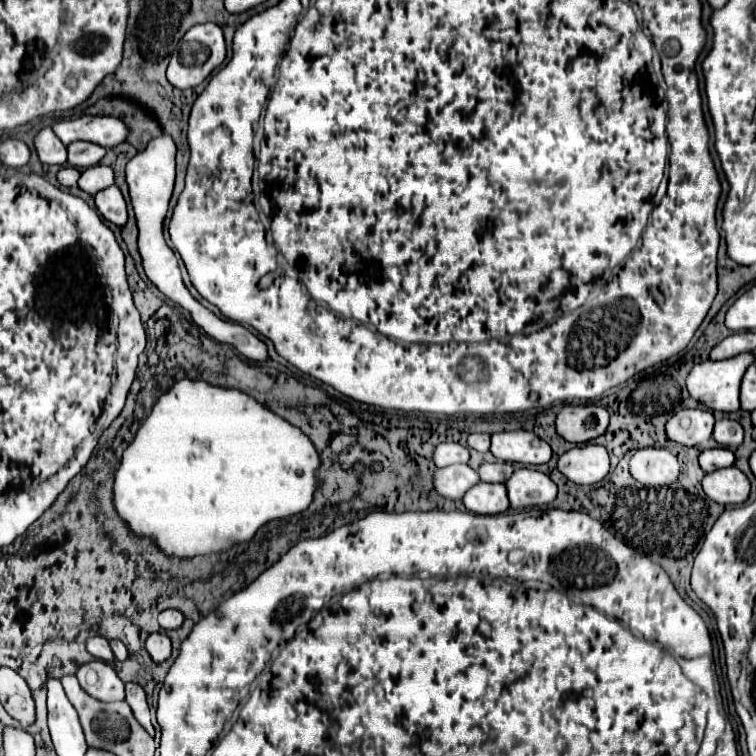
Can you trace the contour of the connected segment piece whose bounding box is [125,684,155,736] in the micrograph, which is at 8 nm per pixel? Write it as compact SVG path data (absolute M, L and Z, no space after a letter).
M125 684L125 700L127 704L131 706L137 722L153 736L153 724L151 724L151 716L149 716L149 706L147 706L147 700L145 700L145 692L139 684Z

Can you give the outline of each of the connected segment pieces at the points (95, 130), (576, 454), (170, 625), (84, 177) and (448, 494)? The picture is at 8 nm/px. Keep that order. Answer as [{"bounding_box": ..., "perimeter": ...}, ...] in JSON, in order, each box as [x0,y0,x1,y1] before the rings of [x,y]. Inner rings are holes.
[{"bounding_box":[51,116,127,148],"perimeter":[[[81,116],[75,120],[57,120],[51,130],[67,146],[75,140],[87,140],[113,148],[127,138],[127,126],[113,116]]]},{"bounding_box":[557,442,609,484],"perimeter":[[[589,442],[565,452],[557,466],[575,484],[595,484],[609,474],[609,452],[605,446]]]},{"bounding_box":[159,610,183,630],"perimeter":[[[165,610],[159,614],[161,630],[177,630],[183,624],[183,614],[179,610]]]},{"bounding_box":[79,164,115,196],"perimeter":[[[97,164],[93,168],[85,168],[79,178],[79,188],[91,196],[95,196],[99,190],[103,190],[111,184],[115,184],[113,170],[109,166],[101,166],[101,164]]]},{"bounding_box":[435,464,481,500],"perimeter":[[[453,464],[439,468],[435,472],[435,488],[443,498],[461,500],[469,488],[473,488],[481,478],[469,464]]]}]

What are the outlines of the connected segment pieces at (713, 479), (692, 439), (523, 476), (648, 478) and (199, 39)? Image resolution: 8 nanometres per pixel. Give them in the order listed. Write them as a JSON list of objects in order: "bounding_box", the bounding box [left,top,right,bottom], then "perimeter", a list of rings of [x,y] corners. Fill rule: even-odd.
[{"bounding_box":[703,466,749,504],"perimeter":[[[735,466],[721,468],[705,474],[703,490],[717,504],[743,504],[749,496],[749,480]]]},{"bounding_box":[667,410,715,446],"perimeter":[[[679,410],[675,412],[667,426],[667,438],[683,446],[697,446],[711,438],[715,418],[707,410]]]},{"bounding_box":[505,468,557,510],"perimeter":[[[529,468],[515,470],[513,476],[505,482],[505,486],[513,510],[545,506],[551,504],[557,496],[555,482],[547,474]]]},{"bounding_box":[629,448,679,488],"perimeter":[[[665,448],[637,450],[629,462],[631,476],[647,488],[671,486],[679,476],[677,458]]]},{"bounding_box":[167,22,225,88],"perimeter":[[[207,22],[207,24],[197,24],[193,26],[183,40],[177,46],[177,52],[171,56],[169,68],[167,68],[167,80],[175,86],[175,88],[195,88],[199,86],[217,66],[221,66],[221,62],[225,60],[225,40],[223,40],[223,32],[217,24]]]}]

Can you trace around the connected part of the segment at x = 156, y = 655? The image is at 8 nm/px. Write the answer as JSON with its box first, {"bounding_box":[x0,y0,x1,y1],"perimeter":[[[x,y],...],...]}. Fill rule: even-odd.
{"bounding_box":[145,632,171,664],"perimeter":[[[163,632],[151,634],[145,642],[145,650],[149,652],[149,656],[155,664],[161,664],[171,656],[171,640]]]}

